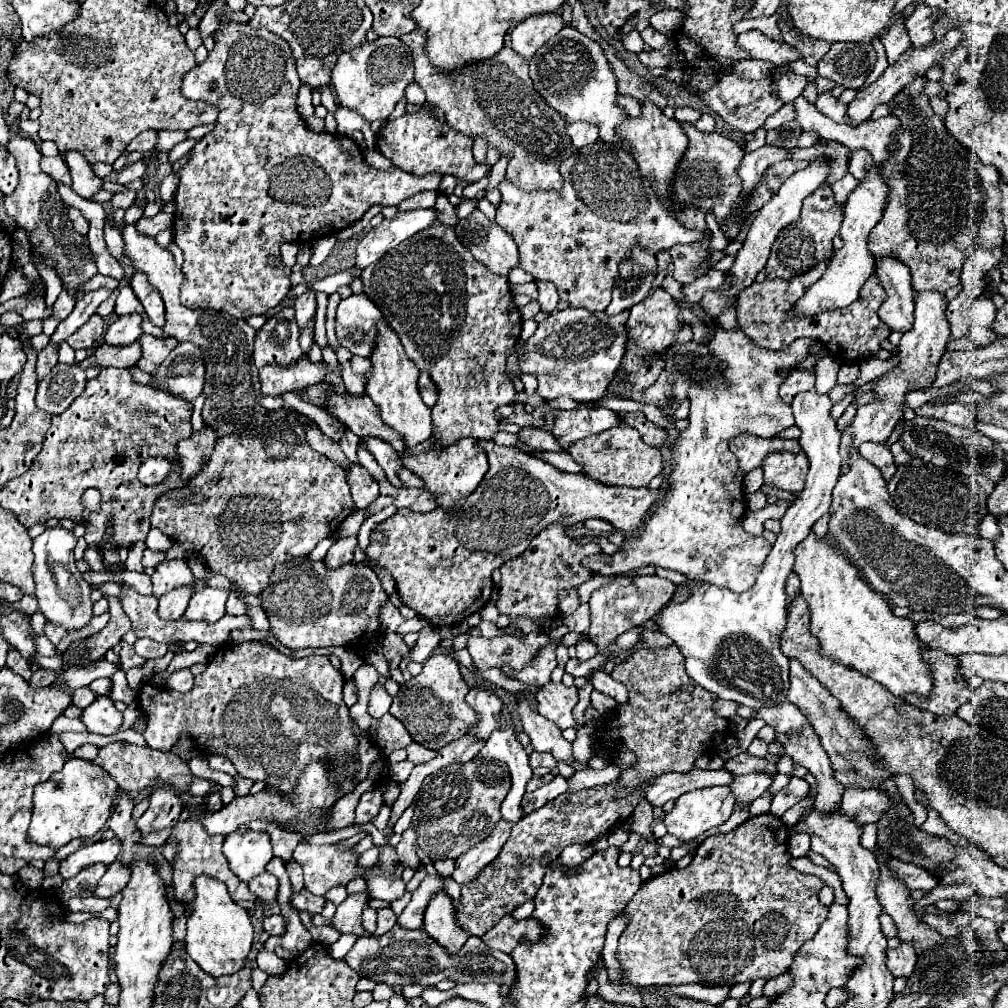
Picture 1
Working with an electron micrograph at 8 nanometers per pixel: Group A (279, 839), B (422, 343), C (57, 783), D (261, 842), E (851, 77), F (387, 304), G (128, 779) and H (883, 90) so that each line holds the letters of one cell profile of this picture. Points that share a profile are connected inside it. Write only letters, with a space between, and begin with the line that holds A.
A
B F
C
D
E
G
H

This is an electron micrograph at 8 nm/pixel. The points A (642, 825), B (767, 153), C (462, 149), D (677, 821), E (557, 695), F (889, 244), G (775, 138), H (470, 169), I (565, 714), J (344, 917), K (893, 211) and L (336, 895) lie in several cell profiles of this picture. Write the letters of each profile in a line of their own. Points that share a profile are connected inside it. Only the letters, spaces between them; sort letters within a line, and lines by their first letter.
A
B
C H
D
E I
F K
G
J
L

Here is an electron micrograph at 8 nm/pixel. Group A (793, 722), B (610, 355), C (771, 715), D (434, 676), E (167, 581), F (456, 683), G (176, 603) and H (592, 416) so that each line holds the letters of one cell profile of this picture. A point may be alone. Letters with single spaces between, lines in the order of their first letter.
A C
B
D F
E
G
H

